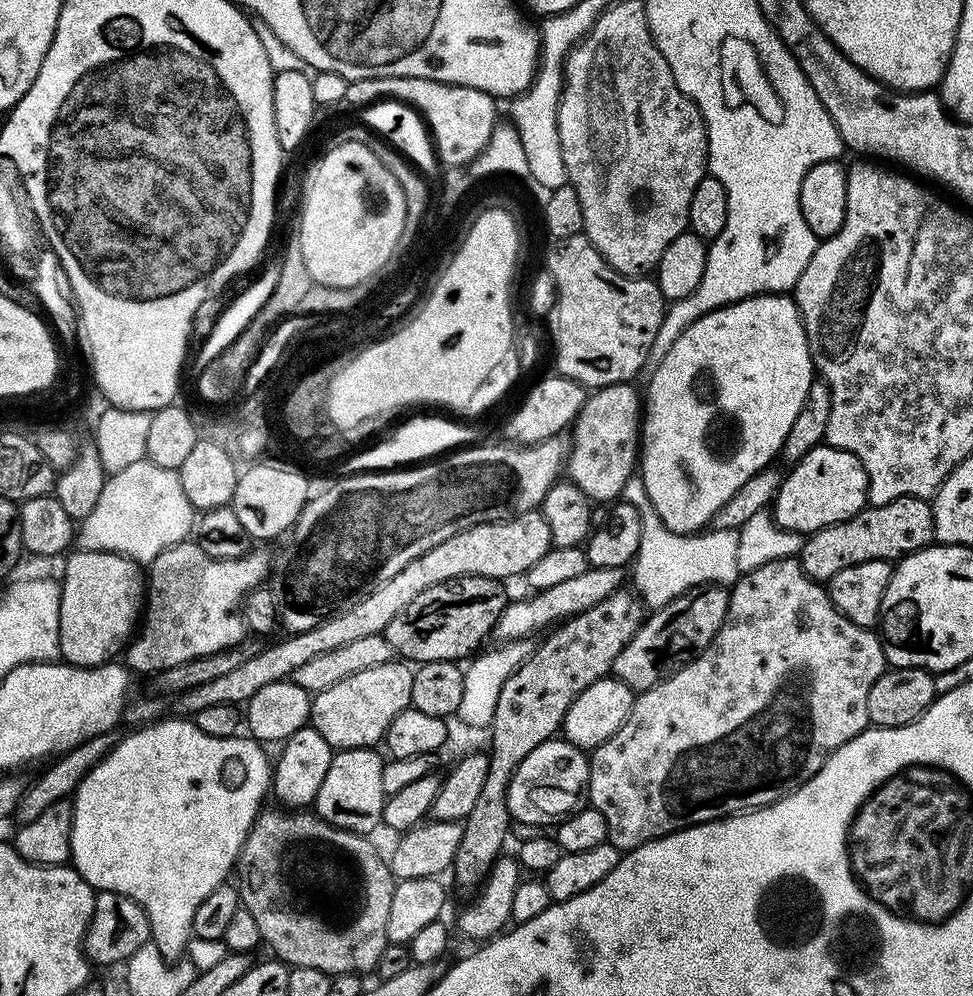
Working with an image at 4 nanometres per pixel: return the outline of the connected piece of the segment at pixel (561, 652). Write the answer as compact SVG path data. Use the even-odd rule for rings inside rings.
M631 587L620 588L610 598L598 602L598 606L590 606L590 610L555 625L545 635L549 636L529 651L518 670L506 678L490 725L492 749L486 752L486 782L474 802L474 810L462 821L464 833L454 865L458 883L475 889L488 879L490 870L501 859L504 839L509 839L514 823L508 809L508 787L514 770L530 750L553 739L563 729L566 710L570 710L574 698L586 686L594 686L594 682L611 673L614 658L622 654L622 646L634 638L645 619L644 601Z

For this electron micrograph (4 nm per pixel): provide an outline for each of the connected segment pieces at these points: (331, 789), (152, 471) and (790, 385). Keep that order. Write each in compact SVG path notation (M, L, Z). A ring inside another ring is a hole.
M346 748L337 751L330 762L330 770L326 770L326 782L322 782L322 790L318 790L314 811L334 828L347 828L349 832L372 834L377 827L381 827L384 819L384 801L382 790L382 770L385 757L379 756L376 748Z
M145 458L105 479L94 510L79 521L78 544L86 552L117 552L147 566L162 550L189 539L188 531L194 528L192 515L194 509L186 490L182 490L179 471L154 466Z
M765 294L762 296L748 296L745 300L739 300L737 304L728 304L724 308L714 310L710 314L706 314L702 318L698 318L685 332L678 338L678 342L674 342L674 346L670 346L670 354L666 354L666 358L662 358L662 366L658 366L658 370L654 370L652 379L647 381L648 396L646 392L646 403L642 408L642 447L638 453L638 475L646 486L646 494L650 498L650 502L654 506L659 523L668 527L671 532L679 532L681 534L696 534L701 530L707 529L713 523L717 512L723 508L726 502L730 502L730 498L738 490L738 486L742 486L742 482L746 482L756 472L769 467L773 463L775 456L781 455L784 443L786 442L786 434L790 434L790 426L794 426L794 418L798 418L798 410L802 410L802 402L806 402L806 394L810 390L814 379L814 369L812 366L812 355L808 349L808 339L806 338L806 330L804 324L800 320L800 311L796 305L795 299L788 294Z

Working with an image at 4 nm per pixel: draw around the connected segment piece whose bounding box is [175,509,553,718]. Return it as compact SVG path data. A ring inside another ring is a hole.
M535 509L523 512L510 520L482 523L459 531L453 537L446 538L446 541L426 550L426 554L414 558L414 562L398 570L394 578L382 582L378 590L366 594L362 602L326 618L310 630L285 635L285 640L280 640L269 648L261 647L260 652L254 654L254 658L242 662L242 666L230 670L223 678L214 678L202 686L194 686L194 690L179 693L175 701L176 708L180 711L177 713L184 718L195 718L198 710L206 710L209 706L247 705L248 700L254 698L258 690L262 690L262 686L289 679L292 672L298 670L298 666L310 662L310 658L315 658L317 654L338 650L338 646L347 646L357 638L366 638L369 634L383 634L393 618L402 614L402 610L406 610L406 606L410 606L410 602L414 602L414 598L418 598L422 590L430 590L430 586L440 585L460 576L482 576L499 580L521 577L552 545L550 528L546 525L544 516Z

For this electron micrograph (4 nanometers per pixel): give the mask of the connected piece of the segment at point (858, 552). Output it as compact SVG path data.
M903 496L882 506L866 506L854 518L826 526L805 539L798 559L811 580L826 582L846 566L858 566L867 560L899 562L903 556L929 547L936 540L934 514L928 500Z

